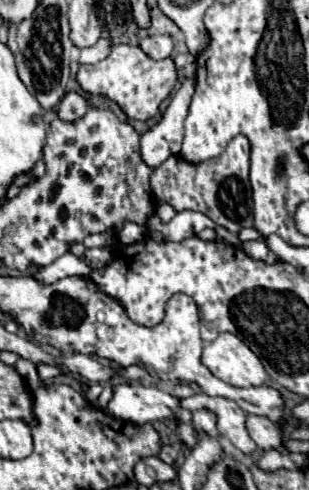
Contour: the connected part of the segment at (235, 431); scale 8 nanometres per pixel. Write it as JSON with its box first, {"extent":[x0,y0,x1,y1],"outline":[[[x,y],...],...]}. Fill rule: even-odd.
{"extent":[181,393,257,453],"outline":[[[199,393],[181,399],[181,407],[187,411],[197,411],[197,409],[213,411],[217,417],[217,429],[225,439],[229,439],[243,453],[253,453],[257,449],[257,445],[253,443],[253,439],[245,429],[245,417],[247,417],[245,411],[241,411],[241,407],[237,407],[237,403],[233,403],[231,399],[209,397],[205,393]]]}

